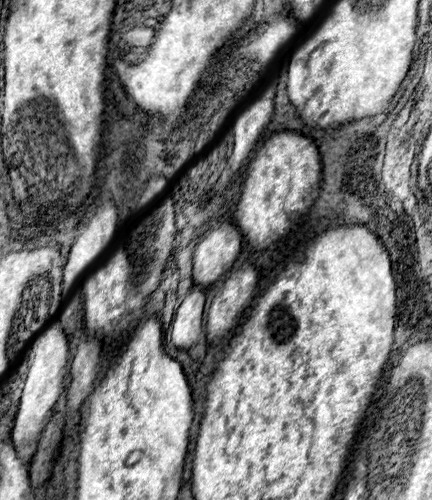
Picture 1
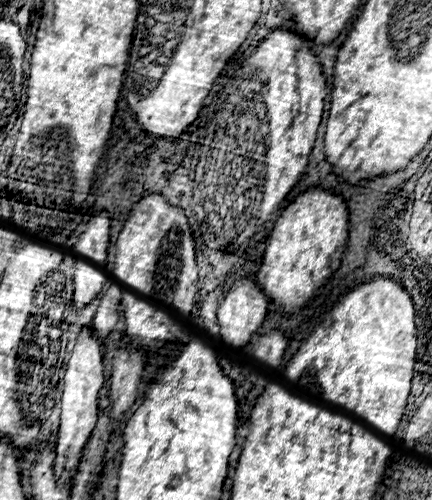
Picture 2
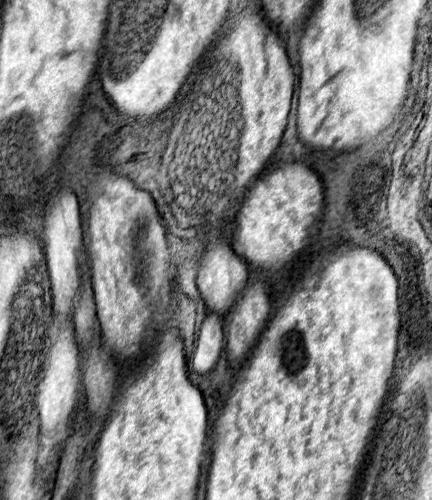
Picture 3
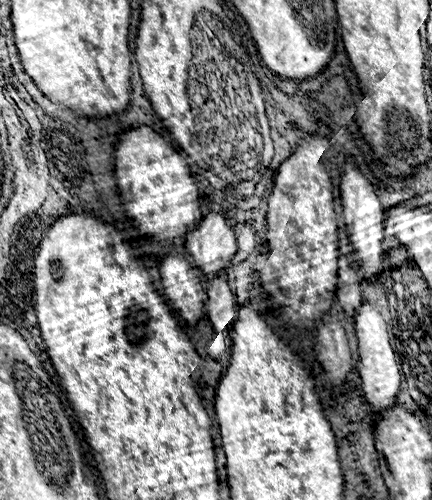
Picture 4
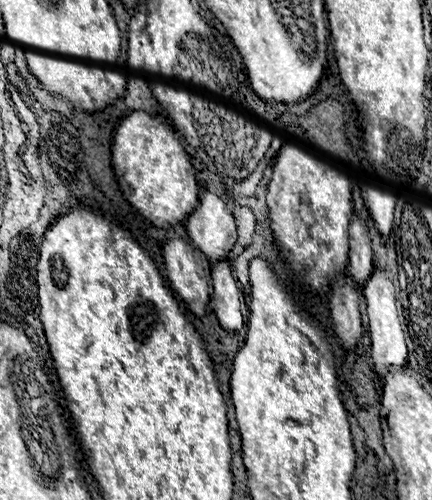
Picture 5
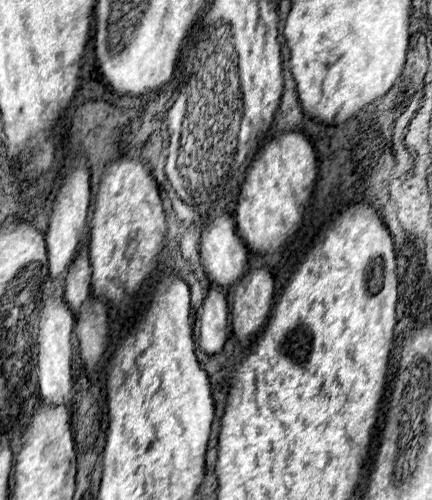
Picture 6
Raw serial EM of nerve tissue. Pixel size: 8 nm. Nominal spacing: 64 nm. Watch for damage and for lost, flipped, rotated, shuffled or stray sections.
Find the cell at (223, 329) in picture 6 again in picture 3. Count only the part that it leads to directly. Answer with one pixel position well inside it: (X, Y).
(208, 349)

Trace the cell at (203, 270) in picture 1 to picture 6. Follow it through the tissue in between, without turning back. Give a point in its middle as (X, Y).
(222, 252)

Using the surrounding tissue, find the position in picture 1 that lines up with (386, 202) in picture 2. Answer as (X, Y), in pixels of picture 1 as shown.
(358, 145)

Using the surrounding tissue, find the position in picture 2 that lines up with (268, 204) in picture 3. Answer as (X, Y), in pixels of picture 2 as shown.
(292, 229)

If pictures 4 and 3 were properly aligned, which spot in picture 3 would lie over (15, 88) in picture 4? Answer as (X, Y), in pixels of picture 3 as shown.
(413, 116)

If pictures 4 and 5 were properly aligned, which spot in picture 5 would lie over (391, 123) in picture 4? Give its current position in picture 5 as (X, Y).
(387, 137)

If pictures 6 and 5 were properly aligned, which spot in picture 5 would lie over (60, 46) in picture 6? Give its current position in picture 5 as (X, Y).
(357, 37)

